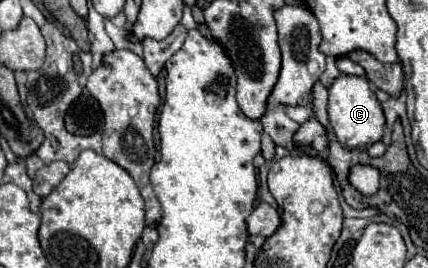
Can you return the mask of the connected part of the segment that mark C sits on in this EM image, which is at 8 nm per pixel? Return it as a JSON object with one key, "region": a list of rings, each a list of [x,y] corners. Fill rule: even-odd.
{"region":[[[340,75],[334,79],[332,87],[328,87],[328,115],[330,115],[330,125],[334,129],[336,139],[340,141],[342,147],[348,149],[364,149],[376,141],[382,139],[384,135],[384,113],[382,107],[374,95],[374,91],[368,85],[366,77],[356,77],[356,75]]]}

